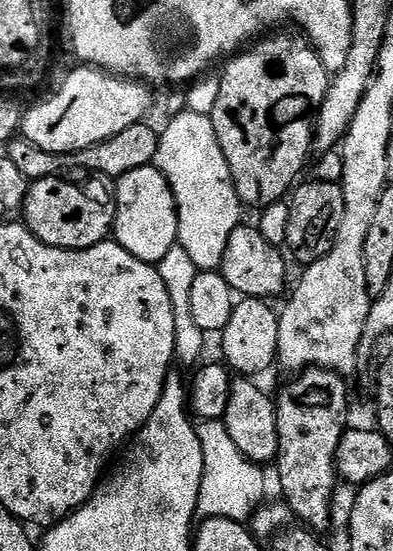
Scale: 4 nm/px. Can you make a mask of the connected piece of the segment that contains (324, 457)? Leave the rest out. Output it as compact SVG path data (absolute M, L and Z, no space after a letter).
M308 367L304 371L299 371L293 376L294 379L279 395L276 395L276 433L278 434L278 458L276 460L276 468L278 467L278 487L282 490L281 498L287 507L290 508L291 516L299 524L305 525L309 530L315 533L322 533L322 530L330 523L330 498L334 495L334 486L339 486L338 466L334 464L336 461L336 453L340 445L340 437L348 429L346 423L346 414L350 411L350 395L346 392L347 380L343 376L337 375L334 371L324 371L321 367Z

